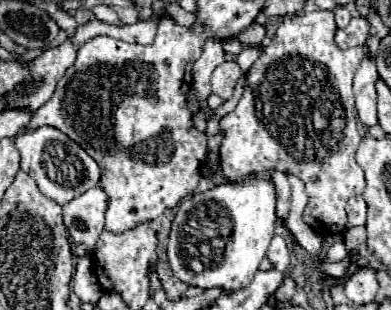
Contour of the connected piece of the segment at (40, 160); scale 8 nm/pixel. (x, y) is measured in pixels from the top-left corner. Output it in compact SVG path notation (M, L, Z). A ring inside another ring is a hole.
M42 126L32 132L22 132L16 136L16 148L20 152L20 168L36 180L40 192L46 198L54 200L60 206L94 188L100 180L100 168L96 160L56 128Z

